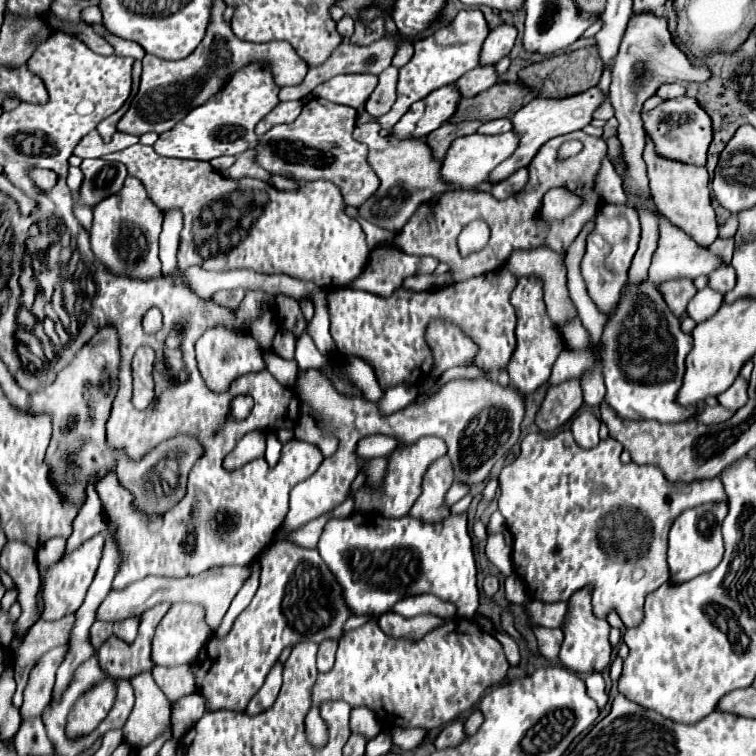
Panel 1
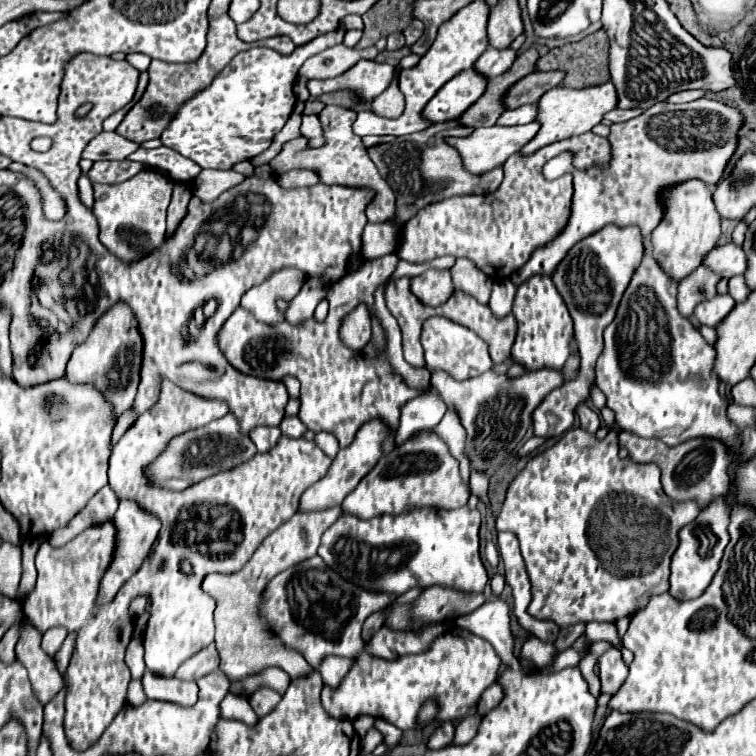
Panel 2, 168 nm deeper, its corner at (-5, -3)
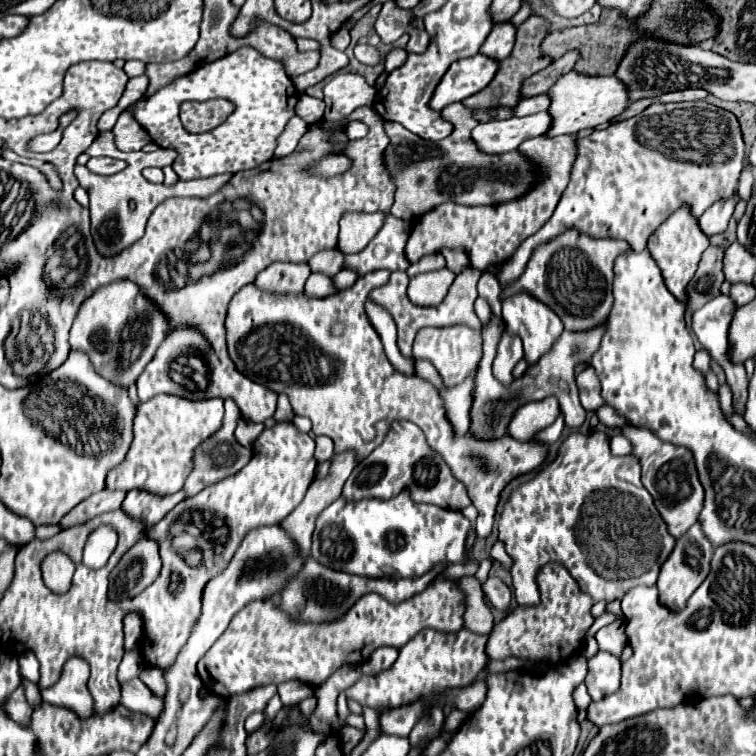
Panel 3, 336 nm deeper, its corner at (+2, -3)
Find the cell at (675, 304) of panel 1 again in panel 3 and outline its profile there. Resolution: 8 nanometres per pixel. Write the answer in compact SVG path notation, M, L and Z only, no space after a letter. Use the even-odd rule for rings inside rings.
M709 246L703 252L703 258L699 262L699 268L693 276L693 280L687 286L687 310L695 312L715 296L719 296L719 286L725 280L723 278L723 250Z

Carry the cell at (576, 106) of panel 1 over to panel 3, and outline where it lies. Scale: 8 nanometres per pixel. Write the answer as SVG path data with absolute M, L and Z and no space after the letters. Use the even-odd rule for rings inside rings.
M577 72L563 74L551 88L549 88L549 114L553 118L547 138L561 136L561 134L577 134L583 128L595 128L613 116L621 114L623 108L629 106L627 90L615 76L581 76Z

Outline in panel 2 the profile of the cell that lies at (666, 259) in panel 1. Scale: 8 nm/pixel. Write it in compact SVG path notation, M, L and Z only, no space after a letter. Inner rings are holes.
M726 244L710 250L704 266L708 266L712 272L718 272L722 278L732 278L732 276L744 274L748 268L748 262L742 246Z

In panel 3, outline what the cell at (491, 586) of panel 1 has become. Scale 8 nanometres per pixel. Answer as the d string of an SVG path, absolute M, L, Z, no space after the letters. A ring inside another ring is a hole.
M489 576L487 582L483 584L483 594L485 594L487 602L499 612L505 612L511 604L511 590L499 578Z

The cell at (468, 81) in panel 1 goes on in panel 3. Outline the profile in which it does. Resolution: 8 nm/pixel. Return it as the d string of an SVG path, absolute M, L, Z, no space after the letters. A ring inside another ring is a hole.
M505 22L505 24L495 24L491 34L487 36L487 40L483 42L481 46L481 54L491 58L491 60L505 60L511 50L513 50L513 44L515 44L515 26L511 22Z

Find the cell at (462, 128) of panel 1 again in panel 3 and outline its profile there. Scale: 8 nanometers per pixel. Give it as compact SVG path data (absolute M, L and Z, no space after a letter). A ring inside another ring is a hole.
M529 16L529 18L517 28L515 48L513 48L511 56L509 56L507 60L503 60L503 64L499 64L499 70L497 70L495 78L489 82L487 88L483 88L483 90L477 92L475 96L463 100L463 106L467 106L467 108L473 112L473 116L475 116L477 122L491 122L491 120L493 120L491 110L497 110L499 106L501 106L501 108L513 108L513 106L519 102L519 98L521 98L519 90L521 90L523 80L529 78L531 74L535 74L535 72L547 68L547 66L551 64L551 58L545 56L545 54L539 50L539 44L543 42L545 34L547 34L547 24L545 24L545 20L539 18L539 16Z

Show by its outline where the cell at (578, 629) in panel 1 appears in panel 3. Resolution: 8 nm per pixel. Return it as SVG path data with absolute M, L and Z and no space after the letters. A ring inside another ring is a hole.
M597 652L589 660L589 674L585 678L589 696L597 702L619 688L621 678L621 662L617 656L609 652Z

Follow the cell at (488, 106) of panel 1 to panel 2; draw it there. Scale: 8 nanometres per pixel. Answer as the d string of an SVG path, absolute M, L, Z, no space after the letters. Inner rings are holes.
M556 70L556 72L532 72L530 76L522 78L520 82L516 82L506 98L504 98L504 104L508 108L518 108L518 106L524 106L524 104L536 104L544 92L548 92L550 88L558 86L562 80L564 80L564 72Z

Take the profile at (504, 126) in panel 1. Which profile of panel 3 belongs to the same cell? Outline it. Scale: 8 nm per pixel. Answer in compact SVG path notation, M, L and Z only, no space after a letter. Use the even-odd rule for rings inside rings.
M539 94L533 98L523 98L519 100L519 104L513 108L513 116L529 116L529 114L537 114L549 108L549 96L547 94Z

